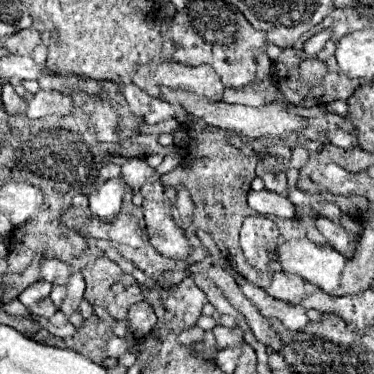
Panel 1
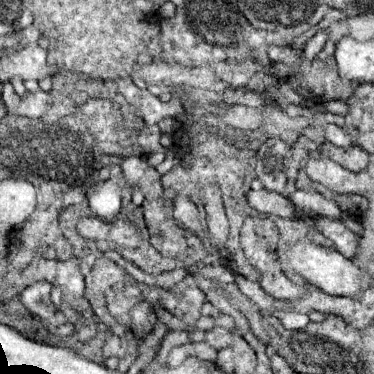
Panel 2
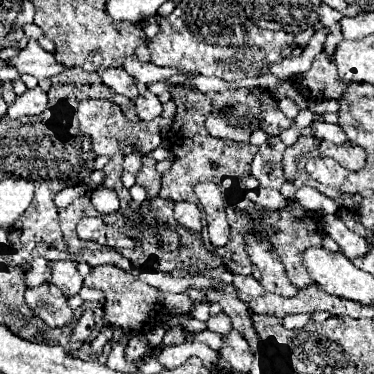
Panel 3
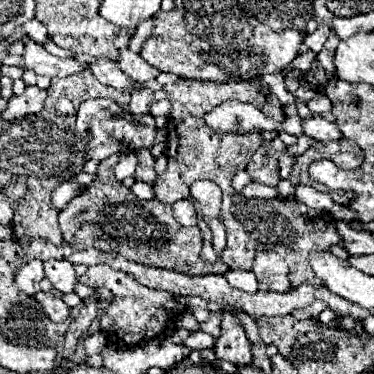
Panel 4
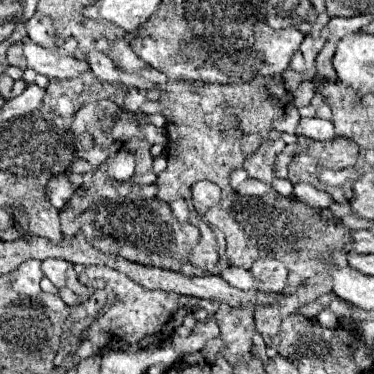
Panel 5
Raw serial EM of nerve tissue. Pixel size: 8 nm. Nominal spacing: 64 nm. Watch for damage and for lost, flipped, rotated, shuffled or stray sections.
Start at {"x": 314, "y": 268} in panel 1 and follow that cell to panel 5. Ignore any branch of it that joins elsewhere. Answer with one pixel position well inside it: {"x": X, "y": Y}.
{"x": 366, "y": 293}

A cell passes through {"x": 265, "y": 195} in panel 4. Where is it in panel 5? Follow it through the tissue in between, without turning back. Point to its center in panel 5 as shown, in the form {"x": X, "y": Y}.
{"x": 250, "y": 187}

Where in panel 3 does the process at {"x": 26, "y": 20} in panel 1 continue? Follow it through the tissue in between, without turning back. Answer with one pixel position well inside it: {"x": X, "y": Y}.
{"x": 9, "y": 11}

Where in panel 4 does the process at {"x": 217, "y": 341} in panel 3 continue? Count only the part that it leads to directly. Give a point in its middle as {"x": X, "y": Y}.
{"x": 199, "y": 341}

